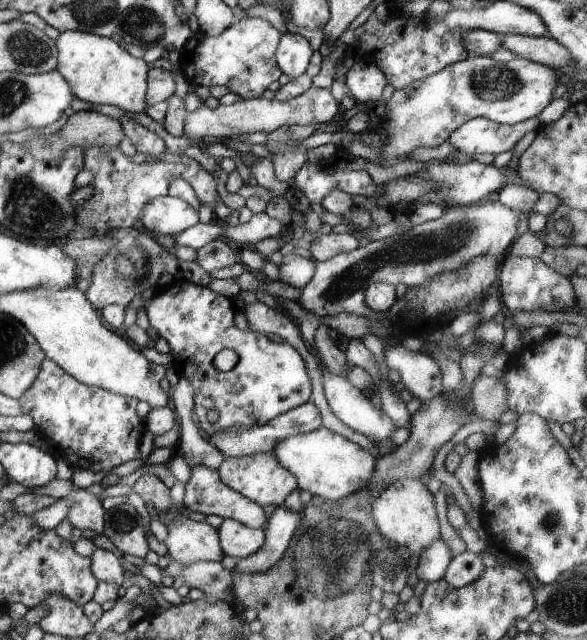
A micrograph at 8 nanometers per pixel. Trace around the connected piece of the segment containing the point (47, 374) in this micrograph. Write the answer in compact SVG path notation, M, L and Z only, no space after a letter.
M48 357L41 362L41 372L36 381L18 400L21 409L35 422L35 430L46 439L52 440L62 450L64 458L74 471L114 472L114 468L118 468L120 464L140 458L142 434L132 434L132 432L144 432L144 424L136 414L139 400L82 384Z

